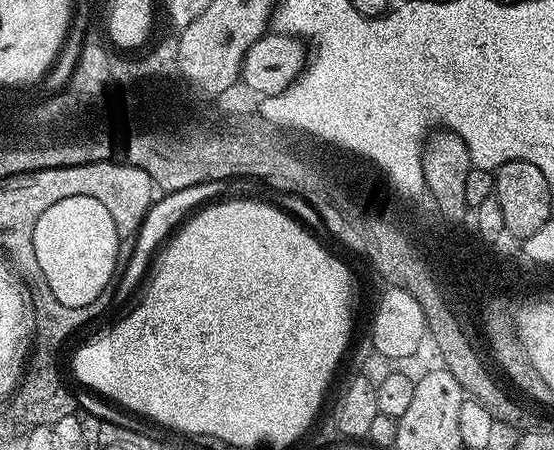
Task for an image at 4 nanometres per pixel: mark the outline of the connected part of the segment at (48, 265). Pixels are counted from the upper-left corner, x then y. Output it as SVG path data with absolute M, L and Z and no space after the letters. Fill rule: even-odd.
M92 196L67 197L41 214L34 233L36 259L62 306L86 306L100 296L116 268L118 233L108 209Z

